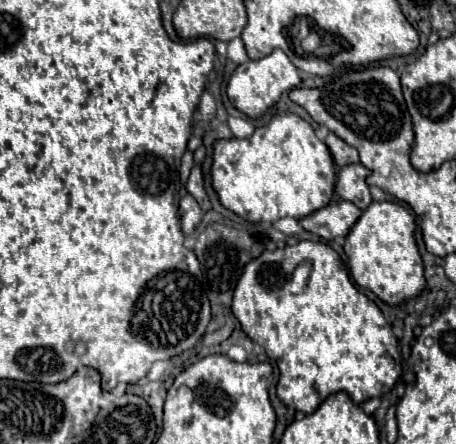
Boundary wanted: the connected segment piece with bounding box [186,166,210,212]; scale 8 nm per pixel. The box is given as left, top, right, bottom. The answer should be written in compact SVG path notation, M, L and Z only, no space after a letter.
M194 166L192 172L190 172L190 178L188 178L188 184L186 184L186 190L190 196L196 198L196 202L200 204L200 208L204 212L210 210L210 200L206 196L206 190L204 190L204 180L202 180L202 172L200 172L200 166Z

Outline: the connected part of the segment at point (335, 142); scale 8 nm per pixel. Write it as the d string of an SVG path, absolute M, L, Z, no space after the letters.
M330 132L330 134L326 136L324 144L328 146L328 150L330 150L332 158L334 158L334 164L336 164L338 168L340 168L340 166L346 166L346 164L358 162L358 152L356 152L352 146L348 146L342 138L338 138L336 134Z

